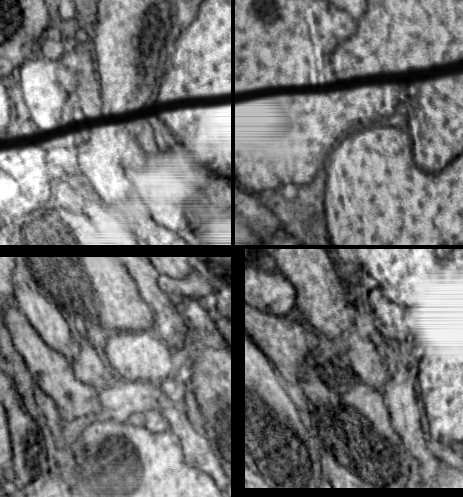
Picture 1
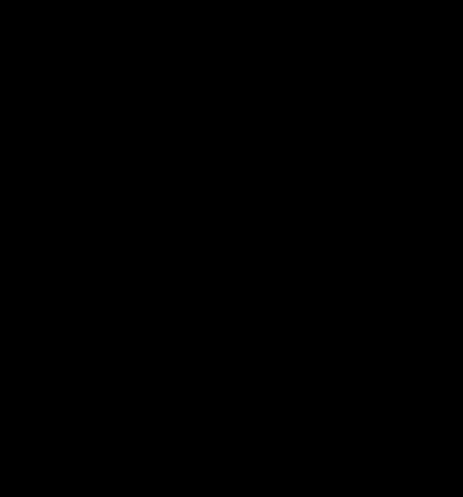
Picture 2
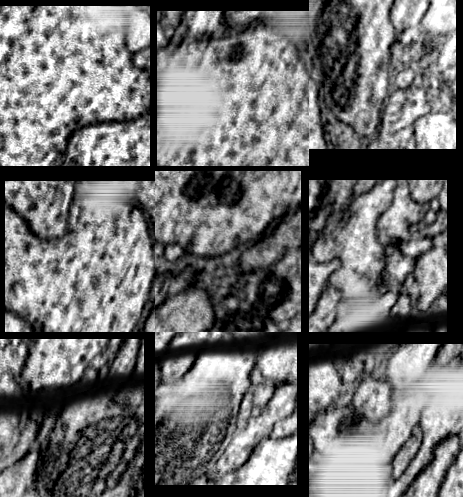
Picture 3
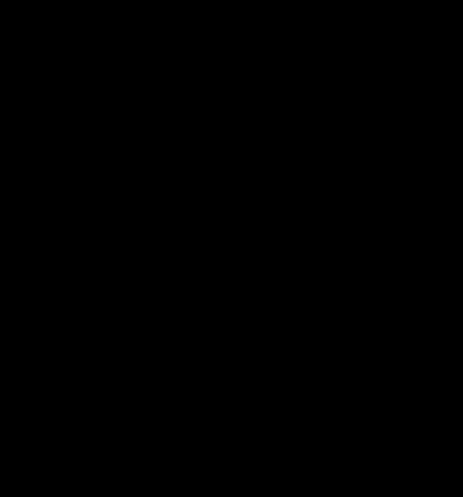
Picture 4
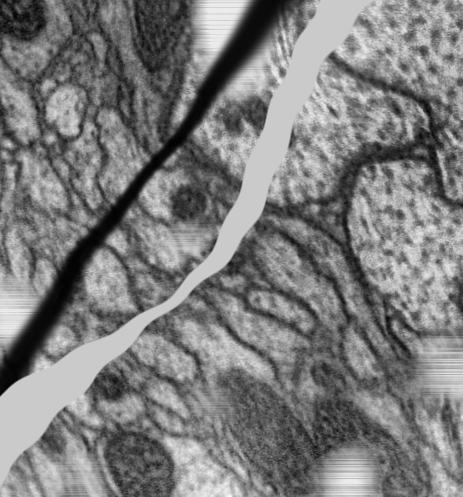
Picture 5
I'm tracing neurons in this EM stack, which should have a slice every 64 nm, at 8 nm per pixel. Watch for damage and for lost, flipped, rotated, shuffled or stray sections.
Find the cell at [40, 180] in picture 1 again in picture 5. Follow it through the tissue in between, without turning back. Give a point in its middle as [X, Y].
[47, 192]

